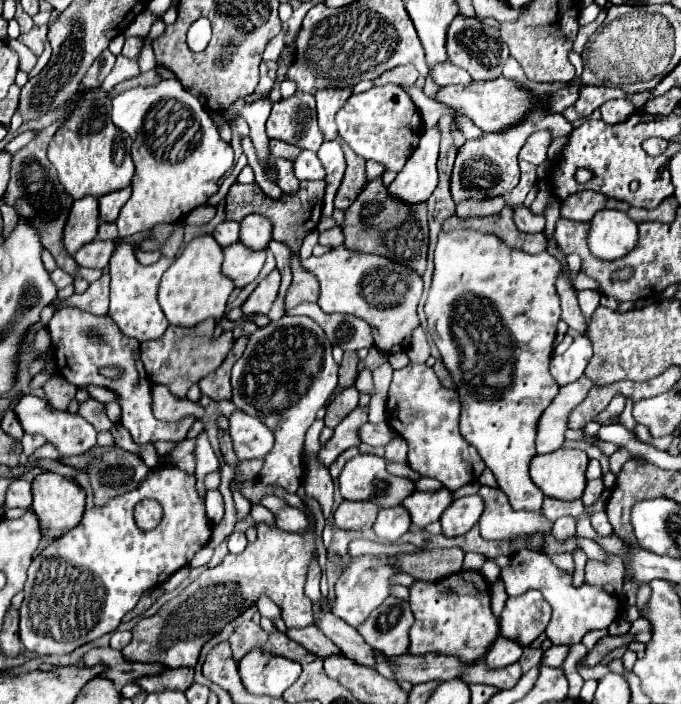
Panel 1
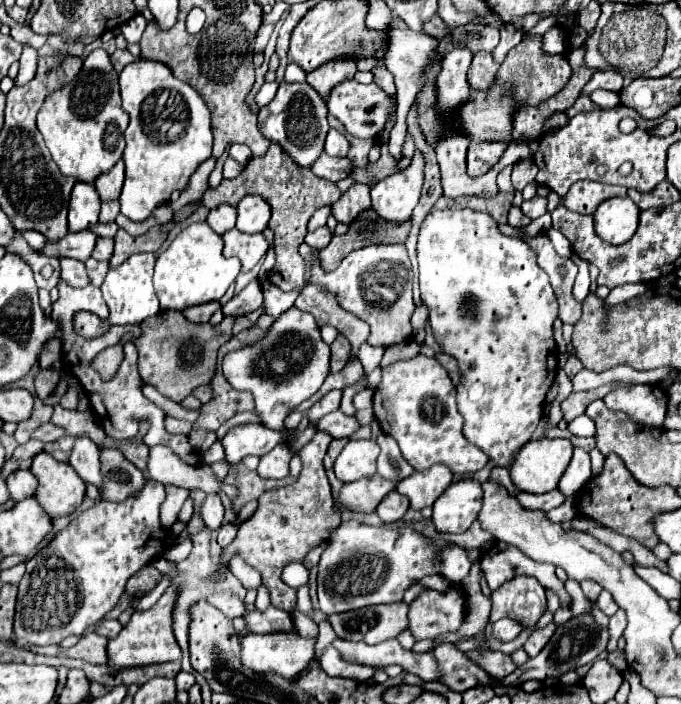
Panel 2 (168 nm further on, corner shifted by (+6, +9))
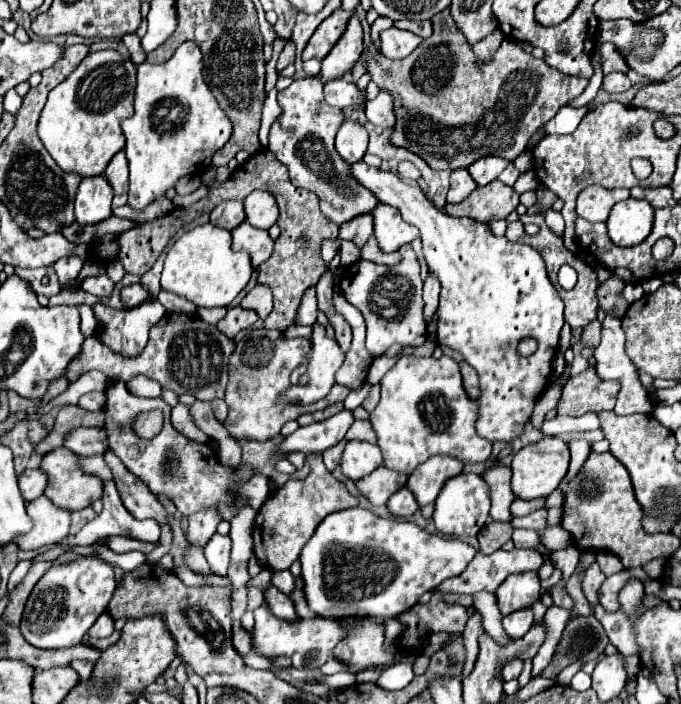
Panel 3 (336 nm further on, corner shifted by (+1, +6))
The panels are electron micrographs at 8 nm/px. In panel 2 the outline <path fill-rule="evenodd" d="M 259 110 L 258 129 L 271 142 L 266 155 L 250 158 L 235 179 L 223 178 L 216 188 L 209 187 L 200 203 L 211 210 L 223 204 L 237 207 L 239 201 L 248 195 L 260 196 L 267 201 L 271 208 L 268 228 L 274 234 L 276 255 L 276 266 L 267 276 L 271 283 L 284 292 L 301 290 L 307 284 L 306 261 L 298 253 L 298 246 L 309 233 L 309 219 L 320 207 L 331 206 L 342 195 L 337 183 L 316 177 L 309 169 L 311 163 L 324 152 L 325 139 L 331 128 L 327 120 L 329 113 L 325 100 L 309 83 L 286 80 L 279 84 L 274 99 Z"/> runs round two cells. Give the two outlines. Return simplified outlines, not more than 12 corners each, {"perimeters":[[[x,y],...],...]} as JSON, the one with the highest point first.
{"perimeters":[[[282,80],[257,125],[310,168],[331,128],[309,83]],[[278,143],[235,179],[209,187],[201,204],[267,201],[284,292],[306,287],[298,253],[312,214],[331,206],[337,183],[297,165]]]}

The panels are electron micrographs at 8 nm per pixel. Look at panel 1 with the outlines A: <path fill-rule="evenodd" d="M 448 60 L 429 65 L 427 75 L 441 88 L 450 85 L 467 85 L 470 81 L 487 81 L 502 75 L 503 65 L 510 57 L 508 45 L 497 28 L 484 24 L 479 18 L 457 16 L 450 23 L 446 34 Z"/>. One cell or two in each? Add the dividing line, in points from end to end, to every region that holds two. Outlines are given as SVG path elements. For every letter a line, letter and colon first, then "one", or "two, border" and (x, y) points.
A: two, border (448, 60), (463, 67), (469, 73), (472, 80)

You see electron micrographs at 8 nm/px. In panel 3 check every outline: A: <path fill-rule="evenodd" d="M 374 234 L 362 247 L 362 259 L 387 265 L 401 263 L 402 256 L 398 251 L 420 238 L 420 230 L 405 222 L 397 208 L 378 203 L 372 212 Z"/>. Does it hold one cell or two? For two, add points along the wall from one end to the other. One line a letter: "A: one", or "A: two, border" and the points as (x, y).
A: two, border (373, 236), (376, 244), (383, 252), (397, 252)

